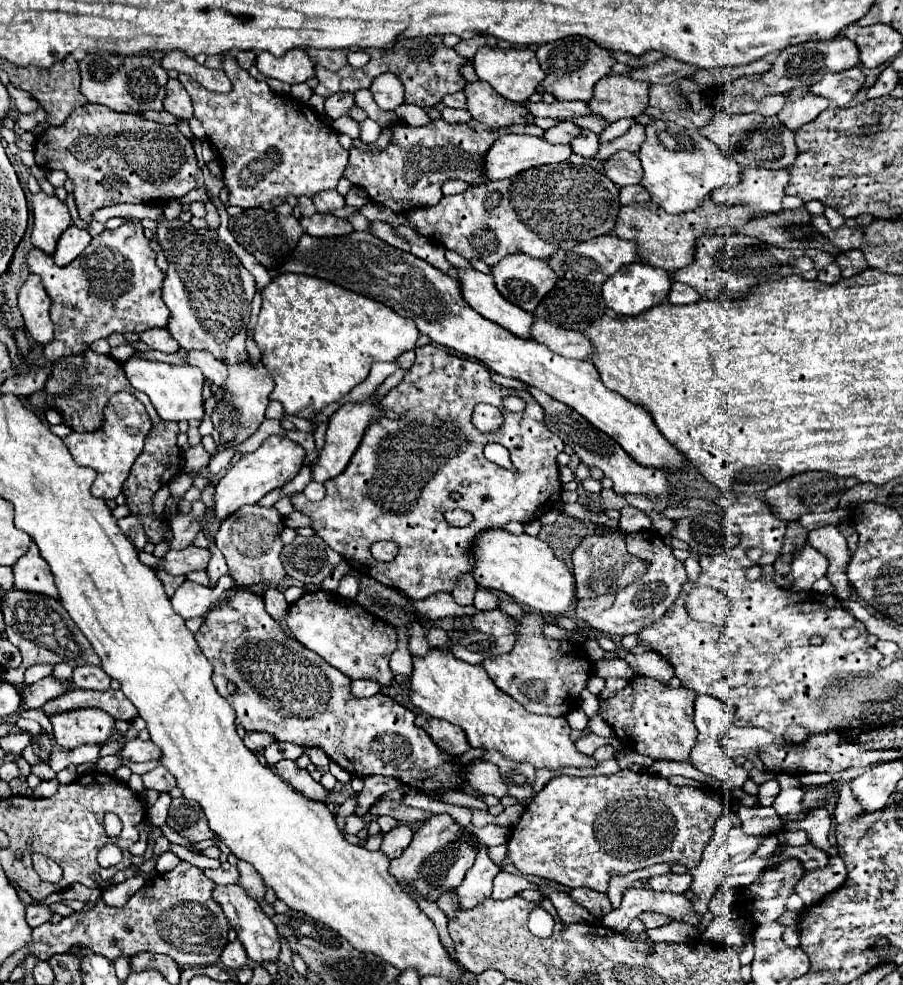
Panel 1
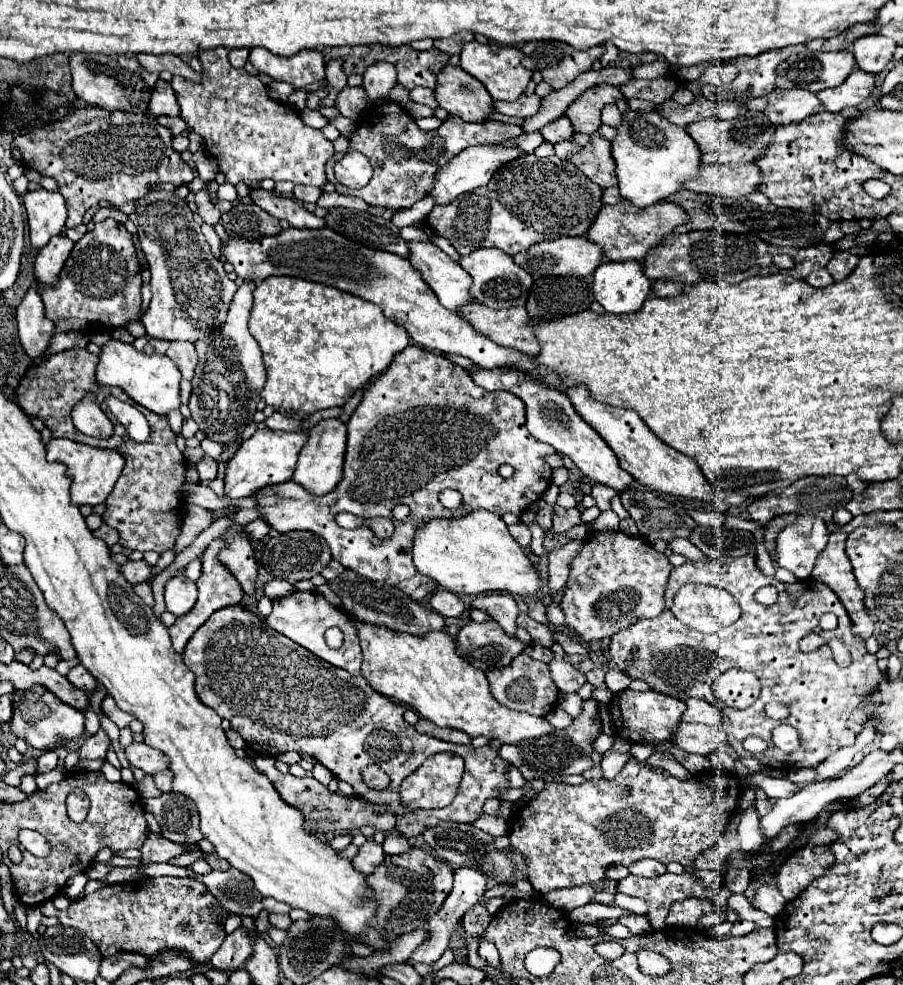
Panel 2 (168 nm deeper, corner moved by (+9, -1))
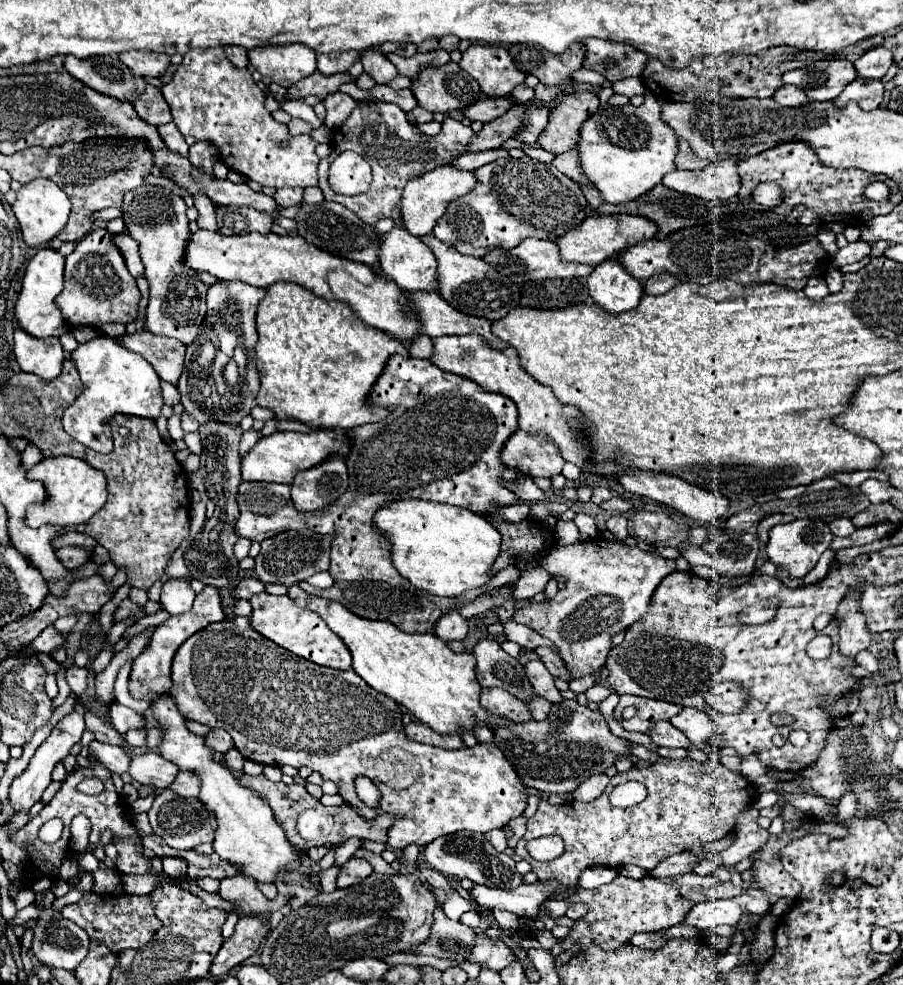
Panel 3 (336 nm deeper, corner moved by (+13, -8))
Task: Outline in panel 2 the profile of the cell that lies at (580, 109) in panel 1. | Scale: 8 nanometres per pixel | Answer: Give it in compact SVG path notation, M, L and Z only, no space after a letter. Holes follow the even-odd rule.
M534 93L530 97L526 95L520 95L514 103L508 103L508 101L494 101L494 107L498 113L504 113L504 115L514 115L514 117L532 117L540 111L540 105L542 105L542 99Z

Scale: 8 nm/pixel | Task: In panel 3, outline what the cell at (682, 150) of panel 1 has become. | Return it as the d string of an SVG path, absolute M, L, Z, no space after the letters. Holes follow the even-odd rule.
M648 92L646 102L638 108L632 104L600 106L580 126L576 150L582 174L600 190L602 198L610 204L622 204L646 194L662 182L664 174L676 170L676 144L676 134L660 118L660 100Z

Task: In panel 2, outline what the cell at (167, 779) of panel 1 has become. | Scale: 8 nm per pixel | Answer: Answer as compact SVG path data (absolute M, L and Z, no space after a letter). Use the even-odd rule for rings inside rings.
M168 769L152 775L152 779L154 779L154 783L156 783L156 787L158 787L160 791L170 791L170 789L172 789L172 773L170 773Z

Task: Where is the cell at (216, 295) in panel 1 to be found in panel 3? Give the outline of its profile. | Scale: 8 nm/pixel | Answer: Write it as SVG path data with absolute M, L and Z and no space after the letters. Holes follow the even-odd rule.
M140 186L124 196L122 214L126 230L140 244L142 262L146 266L146 278L150 284L150 302L146 324L152 334L172 336L182 344L192 344L198 336L198 328L206 316L206 290L208 286L198 280L198 272L184 266L182 252L190 236L186 204L182 196L162 186Z

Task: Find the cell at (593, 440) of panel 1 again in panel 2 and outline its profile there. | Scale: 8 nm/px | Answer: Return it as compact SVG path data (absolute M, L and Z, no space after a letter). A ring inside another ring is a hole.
M476 367L476 371L470 373L472 379L488 389L488 391L510 391L514 393L516 397L520 397L526 405L526 427L528 431L542 443L548 443L552 445L558 453L562 455L568 455L574 465L592 481L598 481L598 483L604 483L616 491L624 491L626 487L630 487L634 483L634 477L630 473L626 473L620 465L618 465L618 459L614 455L614 451L606 445L606 441L574 411L570 399L560 393L560 391L554 391L552 387L546 387L542 383L538 383L536 379L516 371L516 369L510 369L510 367L502 367L502 369L492 369L492 371L486 371L482 367Z

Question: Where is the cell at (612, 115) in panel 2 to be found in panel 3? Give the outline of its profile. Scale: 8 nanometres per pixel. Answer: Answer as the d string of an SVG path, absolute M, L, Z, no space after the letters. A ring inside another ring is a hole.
M568 150L568 152L560 154L560 156L556 156L552 164L554 164L562 174L566 174L568 178L572 178L572 180L580 180L580 182L588 184L588 180L586 180L586 178L582 176L582 172L580 172L578 152L576 152L576 150Z

